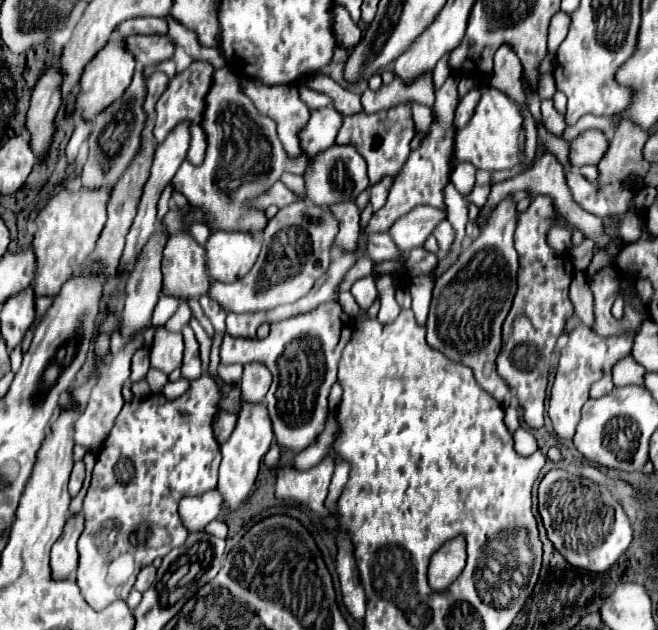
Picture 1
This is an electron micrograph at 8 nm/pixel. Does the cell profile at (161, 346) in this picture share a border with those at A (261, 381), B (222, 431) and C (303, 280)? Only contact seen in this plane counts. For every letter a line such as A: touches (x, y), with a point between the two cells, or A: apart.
A: apart
B: apart
C: apart

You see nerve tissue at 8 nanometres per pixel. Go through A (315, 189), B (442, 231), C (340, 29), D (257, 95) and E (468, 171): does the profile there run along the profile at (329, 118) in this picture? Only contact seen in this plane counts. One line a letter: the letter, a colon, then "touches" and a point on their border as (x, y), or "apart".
A: touches (322, 151)
B: apart
C: apart
D: touches (300, 132)
E: apart

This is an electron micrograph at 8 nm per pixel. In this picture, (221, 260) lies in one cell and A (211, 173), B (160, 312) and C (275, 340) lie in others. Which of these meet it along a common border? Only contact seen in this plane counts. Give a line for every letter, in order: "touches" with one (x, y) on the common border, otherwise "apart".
A: touches (231, 231)
B: apart
C: apart

